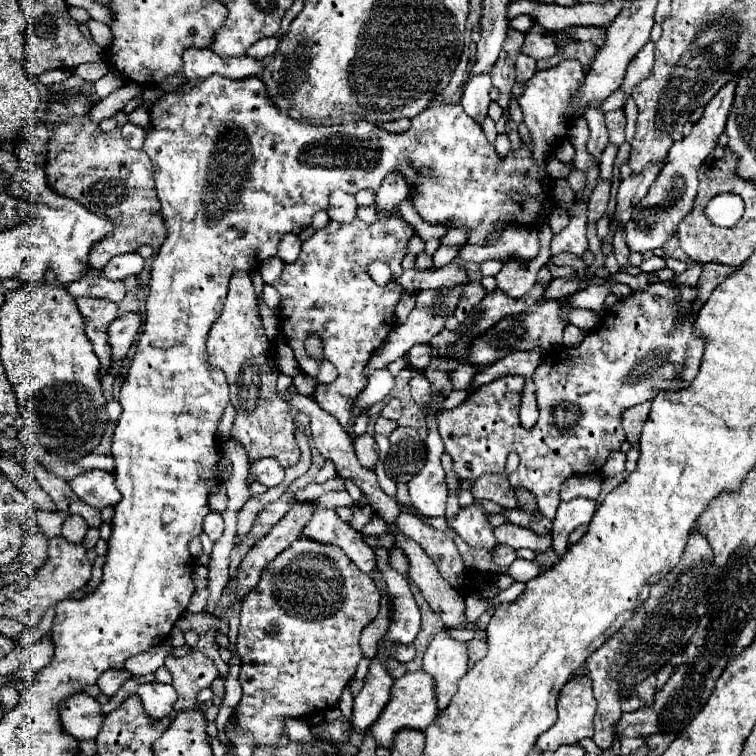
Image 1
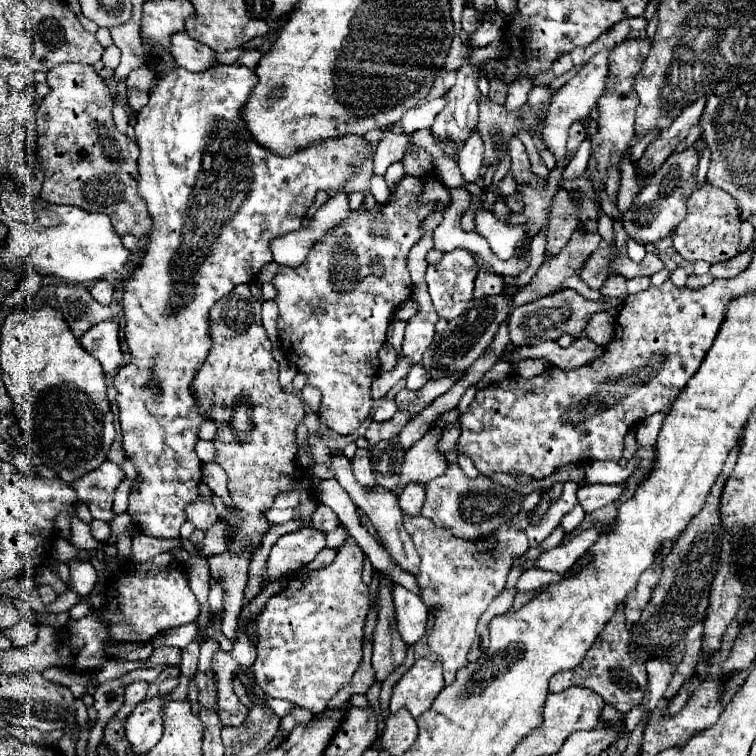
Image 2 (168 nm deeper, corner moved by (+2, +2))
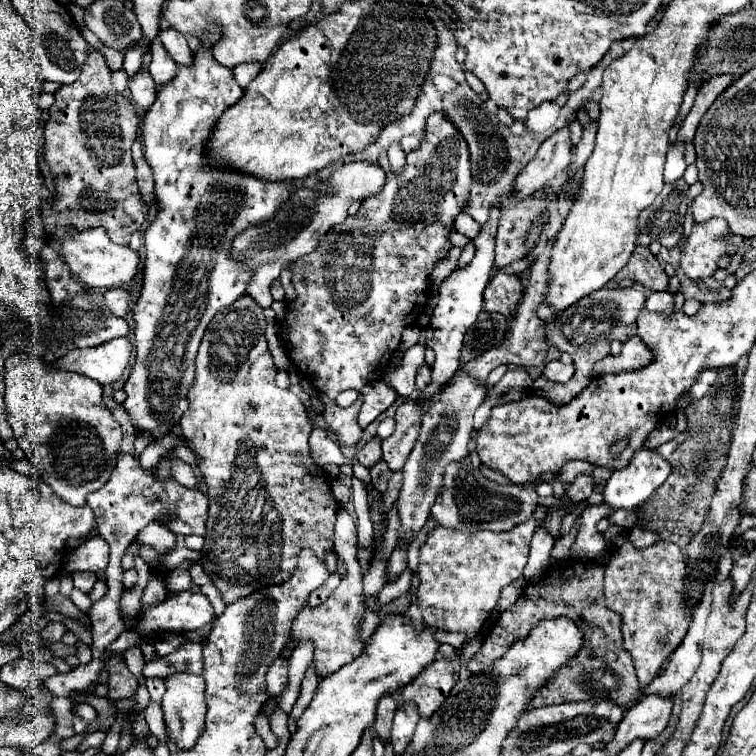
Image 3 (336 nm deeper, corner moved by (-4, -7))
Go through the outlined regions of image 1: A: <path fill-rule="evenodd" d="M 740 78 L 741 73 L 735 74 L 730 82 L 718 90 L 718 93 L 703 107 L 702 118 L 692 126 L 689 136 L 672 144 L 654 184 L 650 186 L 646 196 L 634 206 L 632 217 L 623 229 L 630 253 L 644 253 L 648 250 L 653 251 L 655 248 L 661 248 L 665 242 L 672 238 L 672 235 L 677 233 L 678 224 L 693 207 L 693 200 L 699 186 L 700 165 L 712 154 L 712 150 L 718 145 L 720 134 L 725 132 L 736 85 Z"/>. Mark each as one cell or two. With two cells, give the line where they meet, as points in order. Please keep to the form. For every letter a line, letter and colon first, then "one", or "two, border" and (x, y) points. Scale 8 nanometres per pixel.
A: one

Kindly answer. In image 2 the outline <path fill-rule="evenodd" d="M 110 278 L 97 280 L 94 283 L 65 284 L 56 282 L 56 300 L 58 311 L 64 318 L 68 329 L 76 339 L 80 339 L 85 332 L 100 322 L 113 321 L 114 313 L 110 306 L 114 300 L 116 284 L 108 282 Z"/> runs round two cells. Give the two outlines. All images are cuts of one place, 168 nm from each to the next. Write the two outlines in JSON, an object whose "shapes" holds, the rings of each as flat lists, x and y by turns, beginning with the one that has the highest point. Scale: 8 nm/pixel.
{"shapes":[[[110,278,97,280,91,283,90,292,95,298,96,302,104,306,111,306,114,300,116,284,108,282]],[[56,282,58,311,76,339,100,322,113,321,114,313,109,306,96,302,90,292,91,283,65,284]]]}

